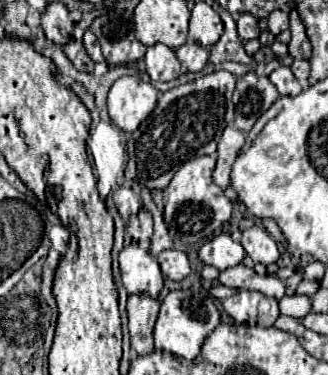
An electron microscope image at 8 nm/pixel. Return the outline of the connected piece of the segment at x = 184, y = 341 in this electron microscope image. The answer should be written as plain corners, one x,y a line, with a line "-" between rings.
170,291
162,299
162,307
154,327
154,345
156,349
174,353
182,359
196,359
200,353
200,345
206,335
220,323
220,311
214,299
202,291

